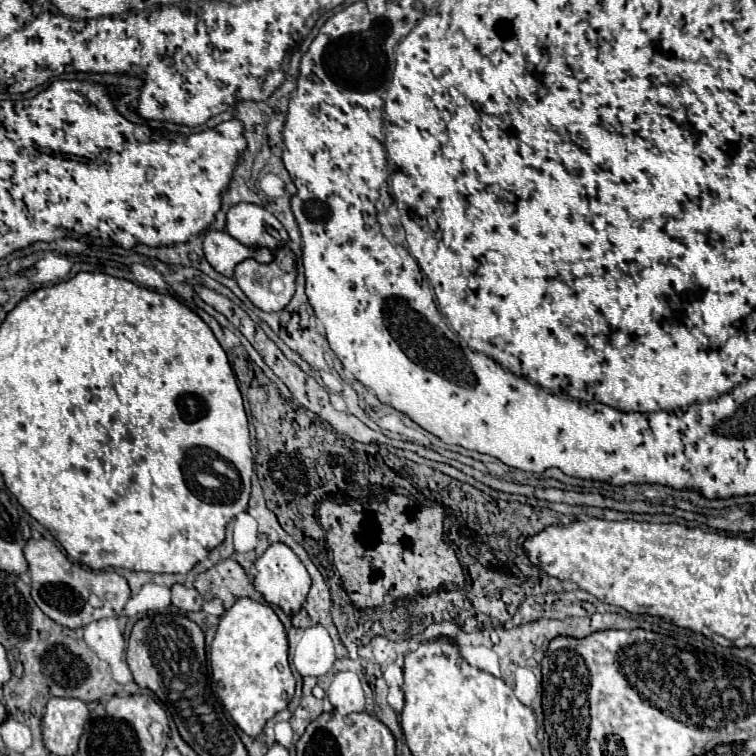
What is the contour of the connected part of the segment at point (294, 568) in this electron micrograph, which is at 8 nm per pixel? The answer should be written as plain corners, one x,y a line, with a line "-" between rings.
272,544
258,560
256,560
256,578
254,588
266,598
270,604
278,604
284,614
294,616
300,612
302,604
306,602
306,596
310,592
310,576
302,562
296,558
296,554
286,544

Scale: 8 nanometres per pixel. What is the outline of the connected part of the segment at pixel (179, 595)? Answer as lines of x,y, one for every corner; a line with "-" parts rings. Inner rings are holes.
174,584
172,586
172,604
182,612
198,612
204,604
204,598
192,586

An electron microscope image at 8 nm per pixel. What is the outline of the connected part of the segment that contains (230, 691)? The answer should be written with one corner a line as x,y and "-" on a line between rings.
238,598
222,616
210,646
212,678
216,692
232,720
248,734
258,736
264,724
288,706
296,680
288,666
288,640
282,622
266,604

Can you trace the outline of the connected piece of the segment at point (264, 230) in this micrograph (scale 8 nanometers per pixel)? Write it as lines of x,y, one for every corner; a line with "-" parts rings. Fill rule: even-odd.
256,204
232,206
226,214
225,230
248,246
278,248
288,240
288,234
276,216

